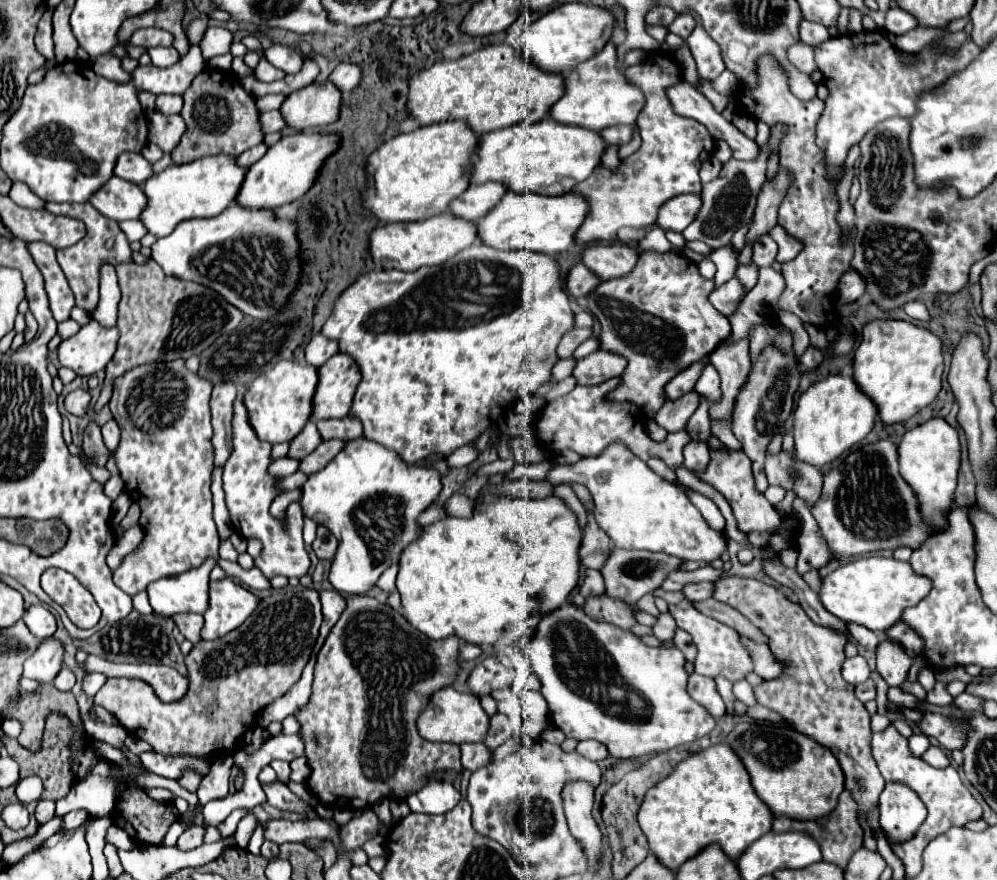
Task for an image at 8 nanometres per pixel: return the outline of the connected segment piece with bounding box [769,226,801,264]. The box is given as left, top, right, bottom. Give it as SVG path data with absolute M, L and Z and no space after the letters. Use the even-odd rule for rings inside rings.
M775 226L769 234L775 238L775 242L779 244L779 252L777 252L777 262L783 264L787 260L791 260L797 250L801 250L801 242L795 242L795 238L789 238L787 234L783 234L785 230L781 230L781 226Z

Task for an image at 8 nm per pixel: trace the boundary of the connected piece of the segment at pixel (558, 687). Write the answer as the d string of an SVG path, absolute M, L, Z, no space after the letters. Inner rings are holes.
M565 602L561 608L553 610L551 614L543 616L543 620L537 626L537 634L531 638L531 642L525 648L525 654L531 660L533 672L539 676L541 680L541 694L549 704L549 722L559 728L567 738L575 738L575 740L597 740L601 744L607 746L609 754L613 758L637 758L637 756L645 756L645 754L655 754L655 752L665 752L671 750L675 746L693 742L697 738L703 738L705 734L709 734L715 728L715 718L703 708L699 706L689 694L687 694L687 672L685 672L685 656L677 646L671 648L653 648L643 644L635 634L631 634L629 630L623 630L619 626L607 624L607 622L599 622L593 620L585 614L585 610L573 602Z

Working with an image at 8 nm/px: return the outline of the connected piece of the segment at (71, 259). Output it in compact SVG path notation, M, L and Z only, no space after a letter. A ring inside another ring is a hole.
M89 202L85 204L45 204L45 208L51 212L51 214L61 214L61 216L71 216L71 218L77 218L81 222L85 222L85 236L69 246L69 248L63 248L63 250L57 250L57 262L61 266L61 270L65 272L65 278L69 280L69 286L75 294L75 304L87 312L93 310L93 306L97 306L97 298L99 298L99 290L97 290L97 266L101 262L113 262L113 264L119 264L119 262L129 262L131 260L131 248L129 248L129 242L125 238L125 234L121 232L119 224L105 218L101 212L93 210L93 206Z

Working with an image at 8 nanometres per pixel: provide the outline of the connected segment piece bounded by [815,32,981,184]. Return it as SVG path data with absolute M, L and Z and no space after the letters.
M877 32L845 34L815 46L817 66L825 76L827 88L831 90L817 124L817 146L825 152L827 178L837 184L843 176L847 152L853 144L859 144L873 126L887 118L911 118L917 112L915 102L921 90L941 86L945 78L957 70L963 70L971 60L977 58L979 52L981 50L973 42L965 42L955 56L935 54L931 48L925 48L919 52L917 64L903 66L895 48L885 40L883 34Z

